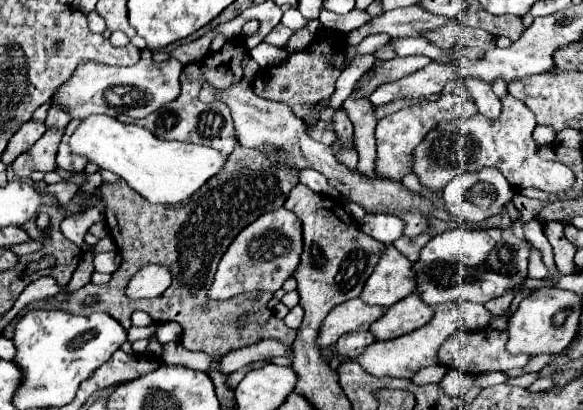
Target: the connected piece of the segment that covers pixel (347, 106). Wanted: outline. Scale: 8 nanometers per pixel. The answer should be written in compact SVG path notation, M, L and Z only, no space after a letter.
M348 96L344 100L344 110L348 112L352 124L354 124L354 140L360 156L358 172L366 176L374 176L374 160L376 160L376 142L374 142L374 128L376 128L376 114L374 106L368 96L364 98L354 98Z

